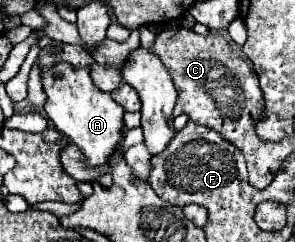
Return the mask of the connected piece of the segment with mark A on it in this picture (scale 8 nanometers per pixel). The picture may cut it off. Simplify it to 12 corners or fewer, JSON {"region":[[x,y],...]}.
{"region":[[89,67],[43,75],[45,115],[91,169],[125,139],[125,109]]}

